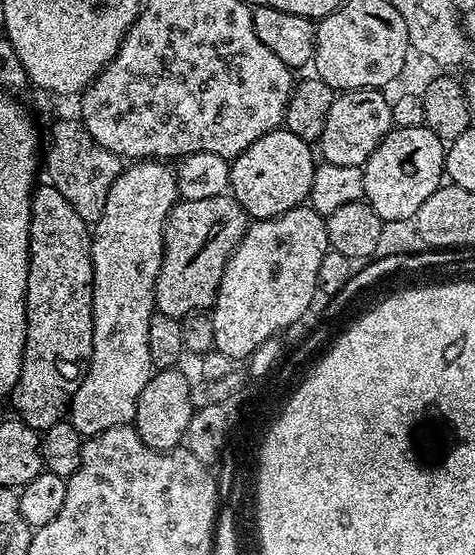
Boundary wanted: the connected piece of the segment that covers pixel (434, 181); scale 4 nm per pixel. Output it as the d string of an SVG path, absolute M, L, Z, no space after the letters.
M395 128L373 150L363 165L366 203L385 220L400 220L415 216L421 202L438 190L445 180L445 144L433 130Z

